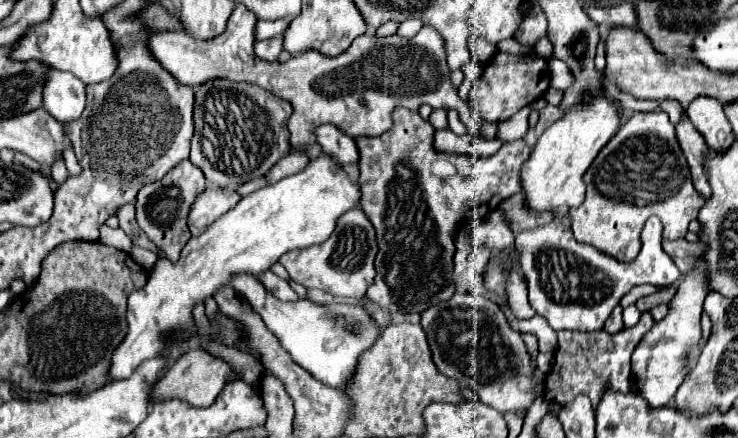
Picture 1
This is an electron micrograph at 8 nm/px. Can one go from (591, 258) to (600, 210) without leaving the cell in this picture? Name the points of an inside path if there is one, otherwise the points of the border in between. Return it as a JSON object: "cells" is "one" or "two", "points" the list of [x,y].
{"cells":"two","points":[[568,209],[573,236],[576,238],[576,241],[593,245],[593,248],[606,252],[618,261],[631,261]]}

